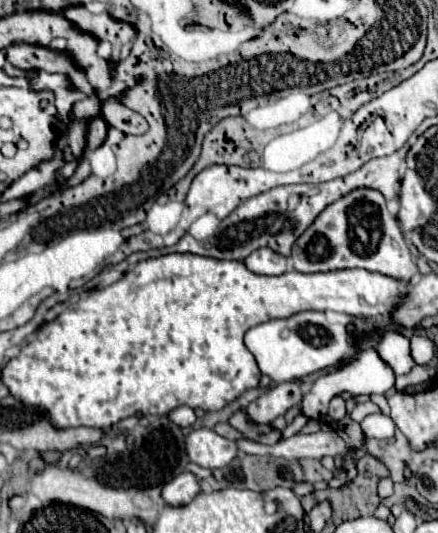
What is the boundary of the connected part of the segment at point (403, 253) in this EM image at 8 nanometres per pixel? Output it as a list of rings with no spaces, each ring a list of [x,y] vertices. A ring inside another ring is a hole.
[[[369,187],[353,189],[345,197],[325,207],[295,241],[291,251],[291,265],[295,271],[303,273],[361,267],[405,283],[415,273],[419,273],[397,221],[387,211],[383,195]]]

